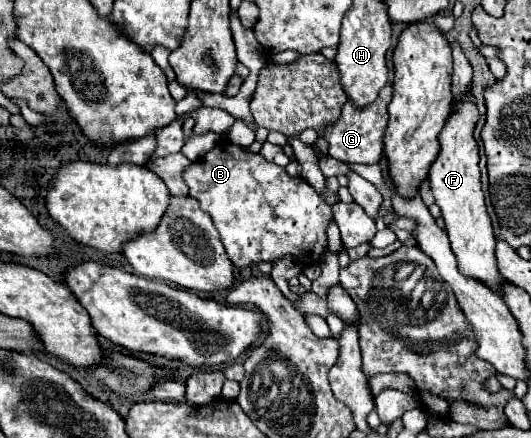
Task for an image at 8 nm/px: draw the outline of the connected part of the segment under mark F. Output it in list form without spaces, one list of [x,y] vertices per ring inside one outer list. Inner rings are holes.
[[[466,95],[456,103],[456,109],[448,117],[444,129],[440,131],[440,155],[430,167],[430,189],[436,197],[436,205],[442,211],[442,219],[446,223],[446,233],[450,239],[450,247],[456,255],[458,267],[462,275],[480,279],[480,283],[488,283],[500,295],[500,283],[506,279],[500,275],[496,257],[494,257],[494,229],[490,215],[486,211],[484,193],[480,187],[480,167],[478,167],[478,145],[474,141],[474,125],[478,121],[478,109],[474,105],[474,97]]]

